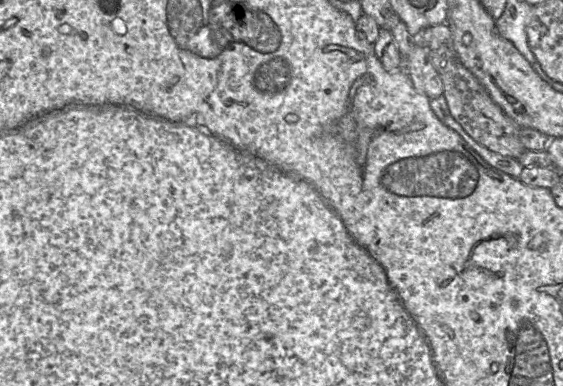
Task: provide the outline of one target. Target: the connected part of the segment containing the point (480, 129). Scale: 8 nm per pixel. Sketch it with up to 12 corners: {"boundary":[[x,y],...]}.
{"boundary":[[447,23],[418,40],[452,117],[482,146],[518,159],[521,127],[463,65]]}

